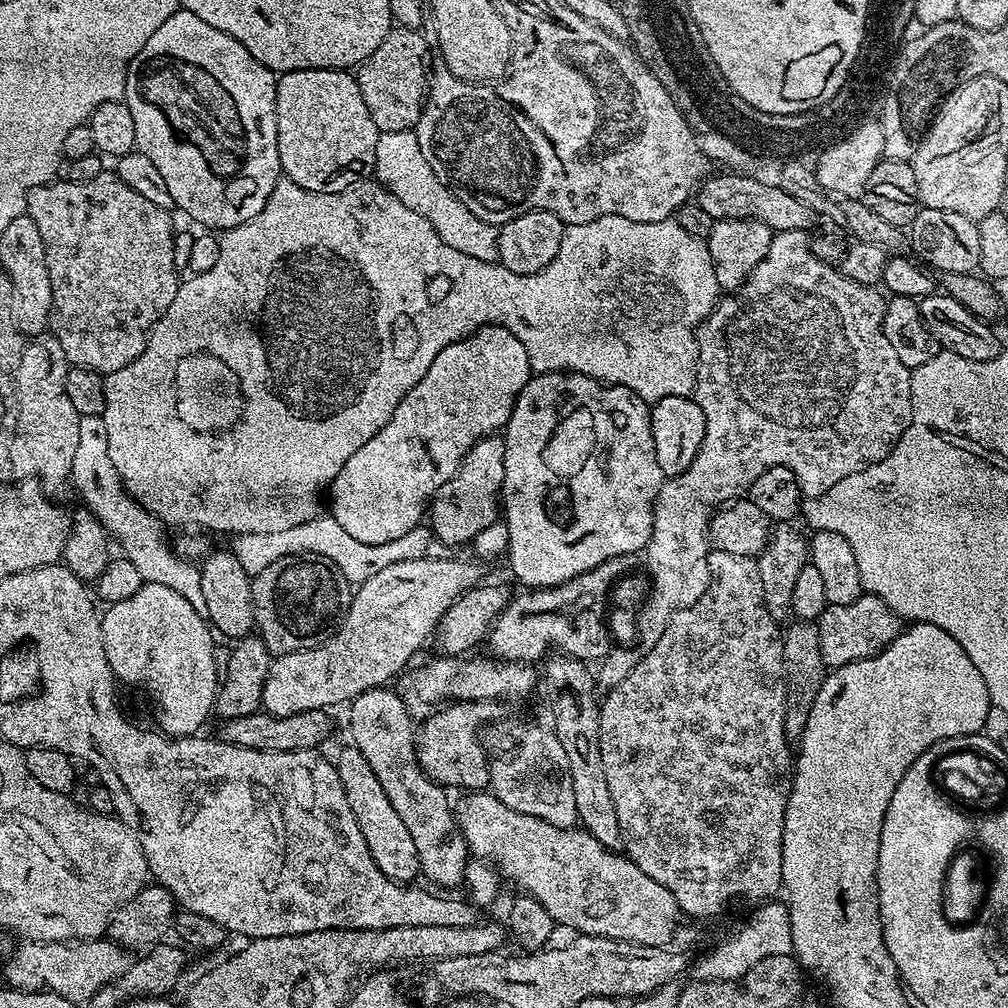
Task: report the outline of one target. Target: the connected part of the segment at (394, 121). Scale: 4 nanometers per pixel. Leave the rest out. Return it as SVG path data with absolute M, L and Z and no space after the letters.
M393 27L382 38L382 46L370 54L364 63L355 69L354 75L366 101L366 110L374 118L379 132L406 132L415 129L426 99L426 76L424 80L424 55L428 44L423 31L414 28Z

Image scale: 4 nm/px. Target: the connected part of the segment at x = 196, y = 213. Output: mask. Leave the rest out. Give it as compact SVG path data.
M178 10L150 34L146 41L146 46L134 54L134 58L128 63L128 73L126 74L126 86L124 87L124 103L130 110L130 115L134 118L134 138L136 139L135 151L146 154L150 162L154 162L154 167L162 173L162 179L166 182L166 187L170 189L170 198L173 205L181 208L190 219L196 224L201 224L201 229L227 230L237 228L243 224L248 224L266 206L274 186L280 179L280 155L278 154L278 122L276 121L276 81L277 73L271 72L242 42L230 38L230 34L222 34L222 30L214 30L214 26L209 26L207 22L202 22L198 14Z

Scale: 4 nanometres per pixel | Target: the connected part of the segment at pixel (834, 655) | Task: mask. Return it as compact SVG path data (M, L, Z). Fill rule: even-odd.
M861 593L854 602L845 605L828 605L820 619L819 645L822 660L827 669L840 668L854 660L865 660L866 657L876 656L884 648L892 644L894 638L900 636L902 620L876 595Z

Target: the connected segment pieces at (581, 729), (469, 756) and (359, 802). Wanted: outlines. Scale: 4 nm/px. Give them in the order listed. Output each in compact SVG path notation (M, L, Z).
M549 655L543 661L542 688L548 691L548 700L552 703L550 728L556 733L558 741L562 742L563 752L569 762L578 824L591 836L598 838L602 846L612 852L620 852L624 846L622 826L618 826L618 813L614 811L614 798L610 798L610 785L606 783L606 770L602 766L601 701L598 696L596 700L598 688L594 683L593 673L592 676L588 673L589 665L579 656L555 655Z
M462 700L459 702L449 703L447 706L441 707L439 710L441 712L436 712L432 717L429 718L428 721L425 722L424 725L419 725L418 731L416 732L416 757L418 758L418 762L420 763L420 768L427 776L431 778L431 780L435 780L437 784L443 786L445 789L453 790L452 788L468 788L464 790L484 790L489 787L489 755L484 754L484 748L480 745L480 727L483 726L487 720L489 722L496 722L501 719L500 715L501 705L497 703L495 700Z
M355 746L341 760L335 761L336 773L342 782L342 790L346 790L346 802L350 802L350 810L354 810L354 818L362 830L362 838L366 838L366 846L370 850L370 858L395 884L411 885L415 876L421 875L418 862L418 846L414 846L414 838L410 838L410 830L406 830L406 822L398 818L398 810L390 806L390 798L386 798L386 790L382 790L382 782L374 778L374 770L370 770L370 762L362 756Z

